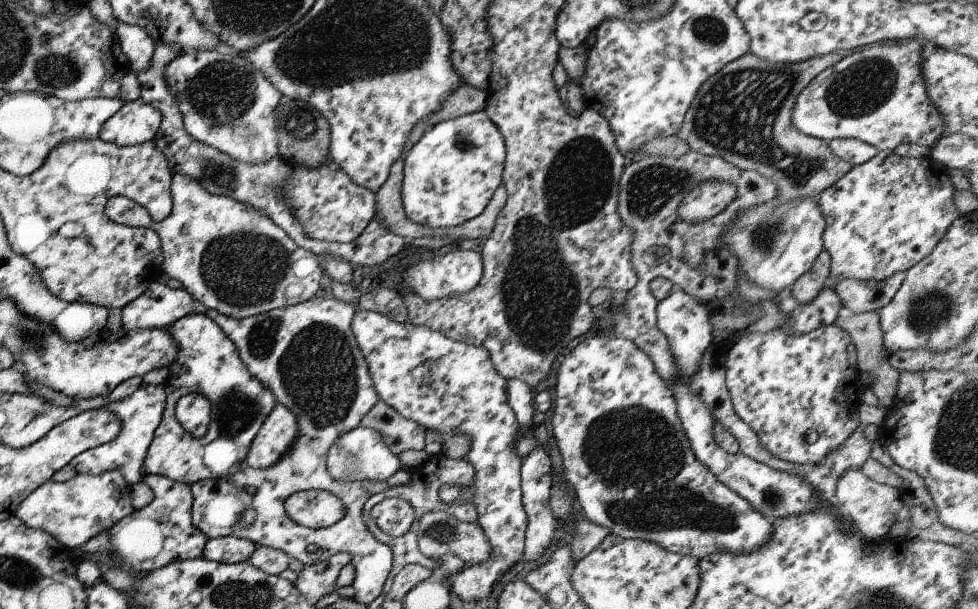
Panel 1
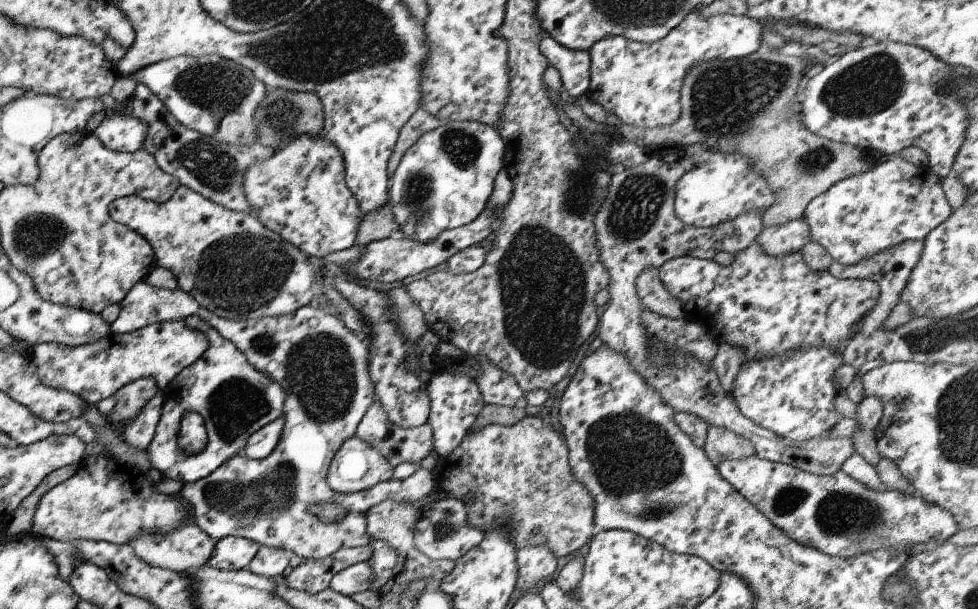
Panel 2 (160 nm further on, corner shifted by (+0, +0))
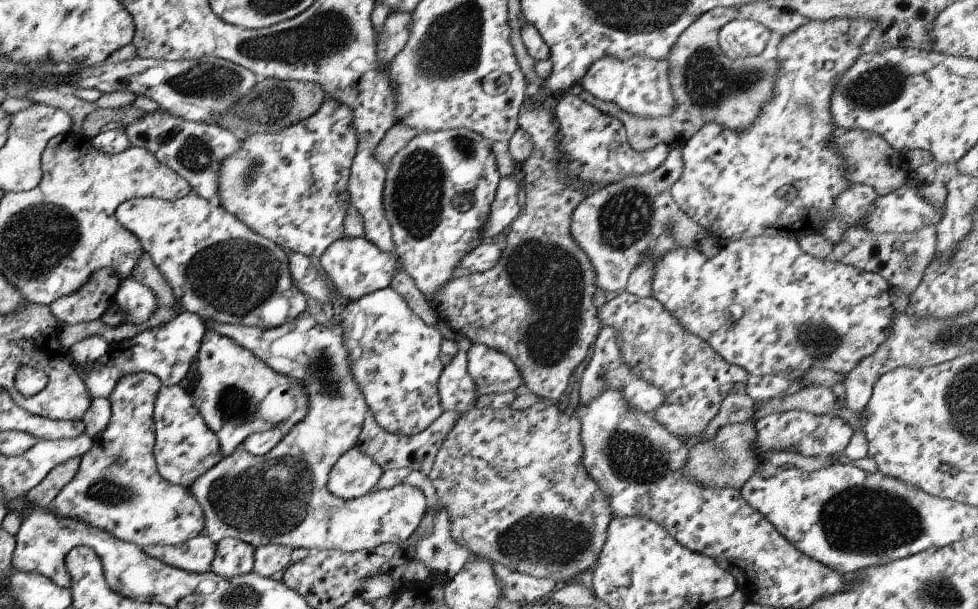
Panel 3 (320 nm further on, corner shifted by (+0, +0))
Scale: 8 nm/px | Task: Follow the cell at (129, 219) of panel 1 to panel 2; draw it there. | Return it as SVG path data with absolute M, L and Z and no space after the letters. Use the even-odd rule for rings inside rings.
M179 185L175 189L175 192L173 192L173 194L170 196L170 199L162 203L152 200L145 200L141 197L133 195L116 198L109 203L108 213L111 217L111 220L122 224L123 226L127 226L129 230L139 234L139 236L142 236L149 243L149 246L151 246L151 250L154 254L154 264L171 271L175 277L175 280L177 281L177 286L183 292L190 294L190 296L195 299L195 302L199 307L206 308L207 311L216 314L218 317L238 321L260 319L263 317L276 317L279 315L290 315L298 308L309 305L309 301L312 300L311 297L313 294L316 294L314 286L315 283L318 282L319 277L314 275L311 266L307 266L306 258L298 248L295 248L295 246L292 244L285 242L273 231L267 230L267 228L265 228L255 216L249 213L237 212L223 208L221 205L215 204L214 202L211 202L211 200L207 200L207 198L202 197L200 194L197 194L192 190L189 190L183 185Z

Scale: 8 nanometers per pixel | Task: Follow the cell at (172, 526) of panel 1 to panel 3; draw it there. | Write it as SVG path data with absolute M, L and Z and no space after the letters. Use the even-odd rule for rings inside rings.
M204 534L187 539L181 545L149 545L141 548L147 556L166 565L190 572L208 573L216 551L216 543Z

